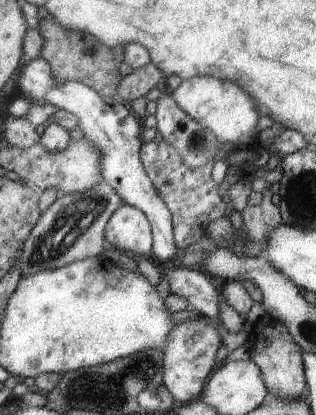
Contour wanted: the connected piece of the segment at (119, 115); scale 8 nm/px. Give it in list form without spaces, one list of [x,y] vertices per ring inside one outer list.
[[[42,58],[30,59],[19,73],[20,94],[29,101],[51,104],[63,109],[78,121],[78,126],[91,143],[103,153],[103,179],[105,183],[121,197],[124,204],[135,206],[149,218],[150,231],[153,233],[153,249],[151,258],[159,268],[171,264],[177,247],[172,239],[171,215],[165,203],[159,199],[147,173],[140,161],[139,149],[142,139],[139,135],[139,125],[131,115],[131,109],[126,103],[113,96],[99,96],[93,89],[83,83],[73,81],[55,81],[51,75],[49,63]]]

